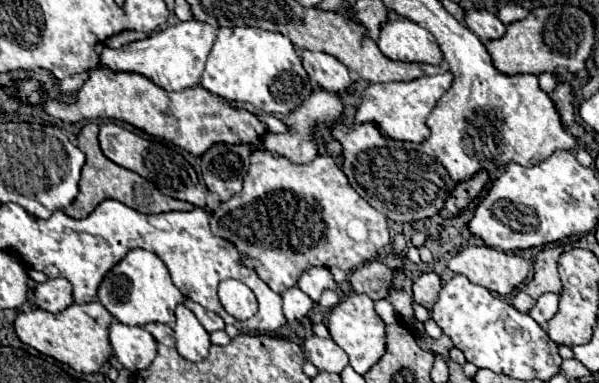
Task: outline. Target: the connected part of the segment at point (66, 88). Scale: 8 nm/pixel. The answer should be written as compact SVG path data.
M82 72L82 74L76 74L76 76L64 78L64 80L60 82L60 90L66 92L66 94L76 94L78 88L86 82L86 78L88 78L88 72Z

